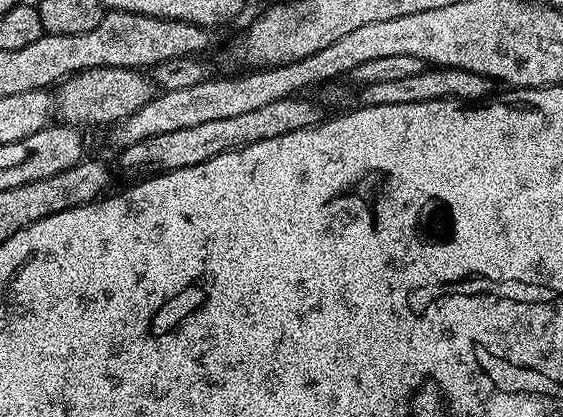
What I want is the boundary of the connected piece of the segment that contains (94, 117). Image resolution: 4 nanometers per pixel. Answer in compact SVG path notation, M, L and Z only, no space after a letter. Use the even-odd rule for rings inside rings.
M100 66L71 74L55 90L55 114L62 123L86 128L85 126L112 127L114 122L139 112L155 95L152 77L141 70L128 70L114 66Z

